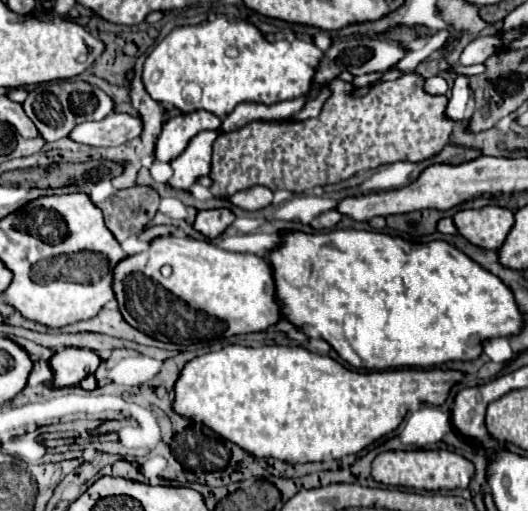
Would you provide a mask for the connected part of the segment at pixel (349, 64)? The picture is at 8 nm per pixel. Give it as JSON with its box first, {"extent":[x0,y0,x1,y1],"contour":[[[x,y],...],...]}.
{"extent":[313,37,407,83],"contour":[[[359,37],[359,39],[339,39],[335,41],[329,51],[325,51],[319,71],[315,73],[313,83],[329,83],[335,79],[339,73],[349,71],[351,75],[367,75],[367,73],[385,73],[389,71],[395,63],[399,63],[407,55],[407,47],[403,43],[395,41],[383,41],[383,39],[371,39],[371,37]]]}

